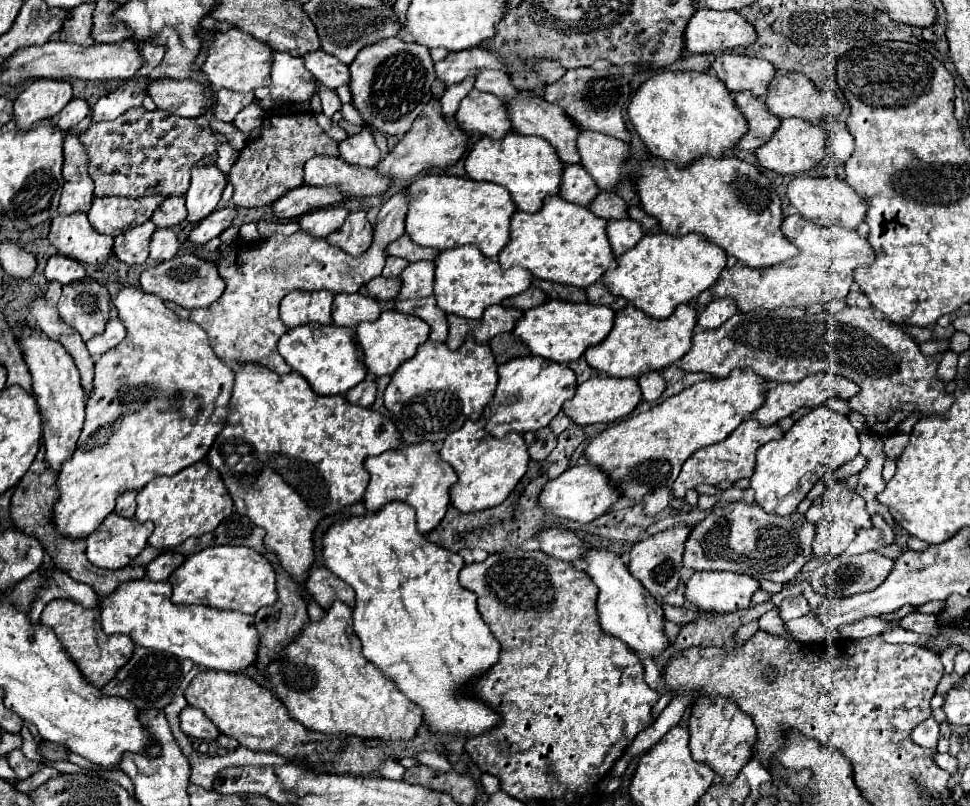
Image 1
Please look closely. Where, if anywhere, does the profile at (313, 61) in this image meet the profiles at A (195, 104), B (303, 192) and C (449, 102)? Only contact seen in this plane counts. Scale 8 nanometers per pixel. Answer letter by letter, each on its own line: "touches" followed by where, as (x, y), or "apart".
A: apart
B: apart
C: apart

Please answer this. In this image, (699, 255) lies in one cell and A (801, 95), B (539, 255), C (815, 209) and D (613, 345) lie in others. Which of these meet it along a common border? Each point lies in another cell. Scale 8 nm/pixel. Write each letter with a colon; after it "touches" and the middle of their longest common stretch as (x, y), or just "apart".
A: apart
B: touches (608, 268)
C: apart
D: touches (654, 317)

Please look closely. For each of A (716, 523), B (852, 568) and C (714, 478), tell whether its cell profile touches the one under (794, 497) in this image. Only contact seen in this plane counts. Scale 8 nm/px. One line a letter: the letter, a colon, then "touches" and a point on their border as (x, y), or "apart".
A: touches (773, 514)
B: apart
C: touches (760, 447)

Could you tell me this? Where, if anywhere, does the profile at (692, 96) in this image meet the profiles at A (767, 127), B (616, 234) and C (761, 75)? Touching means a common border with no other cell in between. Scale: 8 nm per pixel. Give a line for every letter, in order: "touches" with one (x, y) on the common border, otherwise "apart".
A: touches (743, 117)
B: apart
C: touches (720, 80)

